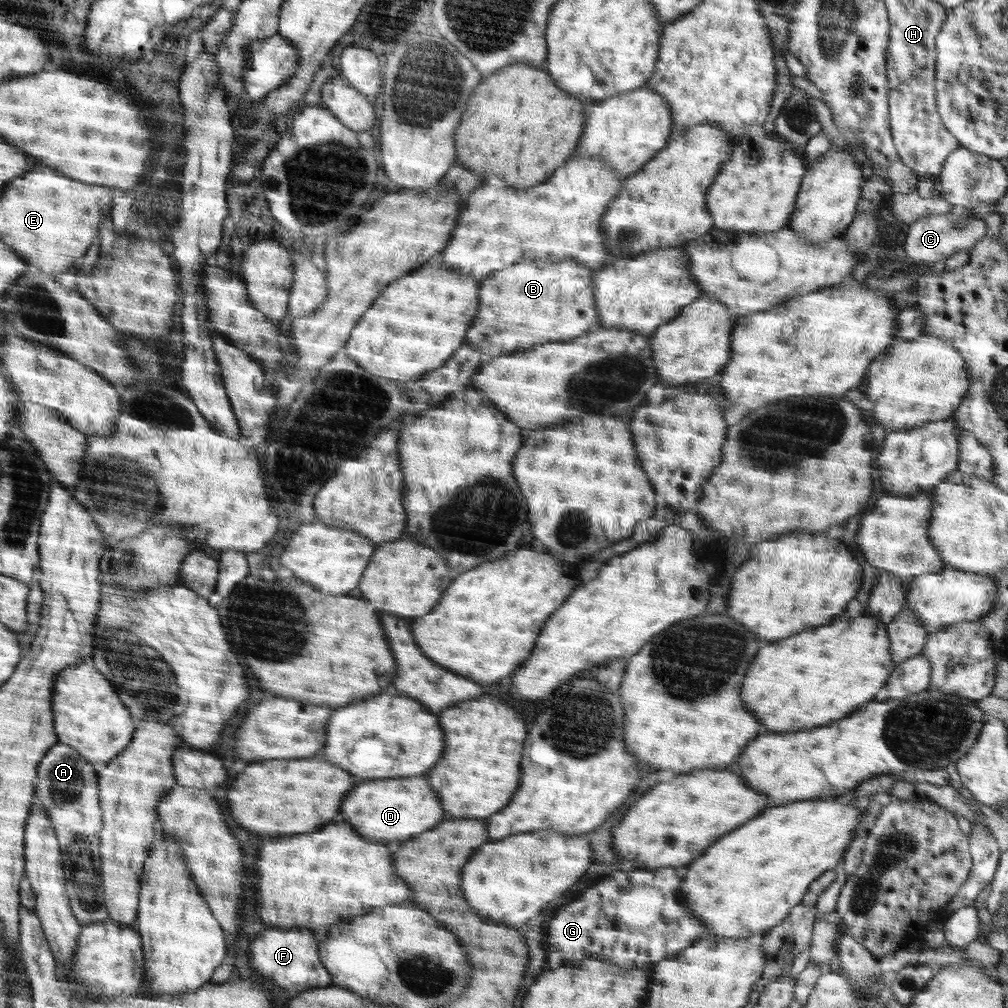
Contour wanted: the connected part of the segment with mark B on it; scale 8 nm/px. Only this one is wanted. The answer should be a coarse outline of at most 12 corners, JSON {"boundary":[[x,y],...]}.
{"boundary":[[526,261],[482,282],[465,343],[494,359],[598,328],[595,271]]}

